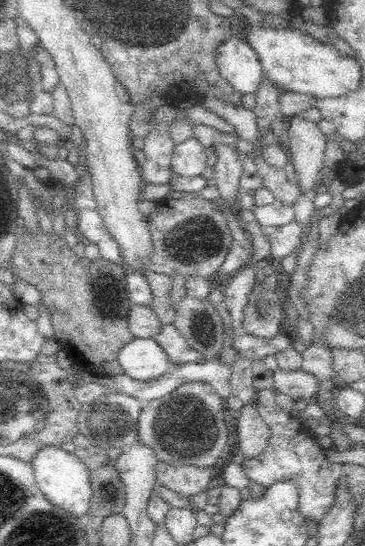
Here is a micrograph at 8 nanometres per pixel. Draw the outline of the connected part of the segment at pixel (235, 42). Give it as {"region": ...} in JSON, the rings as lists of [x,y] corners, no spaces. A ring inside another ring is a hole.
{"region":[[[230,35],[216,49],[216,65],[220,75],[238,93],[256,93],[263,78],[257,53],[242,37]]]}

